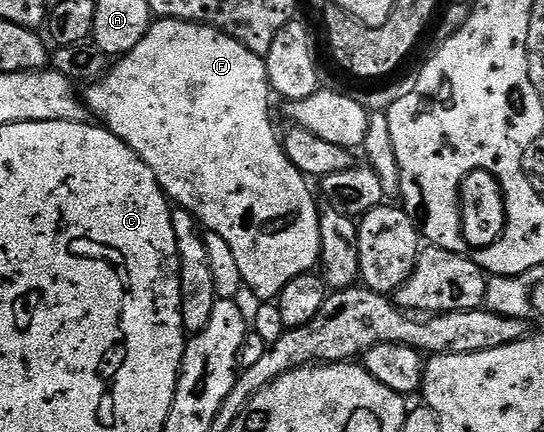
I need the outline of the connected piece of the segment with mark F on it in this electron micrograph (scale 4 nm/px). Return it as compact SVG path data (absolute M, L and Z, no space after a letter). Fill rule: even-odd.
M158 18L150 22L143 41L139 41L135 49L120 56L114 63L117 64L114 67L112 64L97 82L90 83L84 88L83 102L88 114L108 127L112 135L122 139L145 162L151 169L151 173L155 173L162 191L180 210L189 211L206 232L212 233L216 238L227 241L227 245L231 245L235 265L239 265L241 282L247 291L250 291L257 301L273 301L284 287L291 281L295 281L295 277L310 274L321 262L321 234L319 233L321 212L318 200L315 195L315 200L313 200L313 195L309 192L310 180L299 169L295 169L295 165L291 165L282 140L279 138L279 131L277 135L276 129L273 128L273 115L269 112L271 92L264 58L251 53L251 49L247 49L224 31L218 31L217 28L209 27L205 23L188 23L185 19Z

